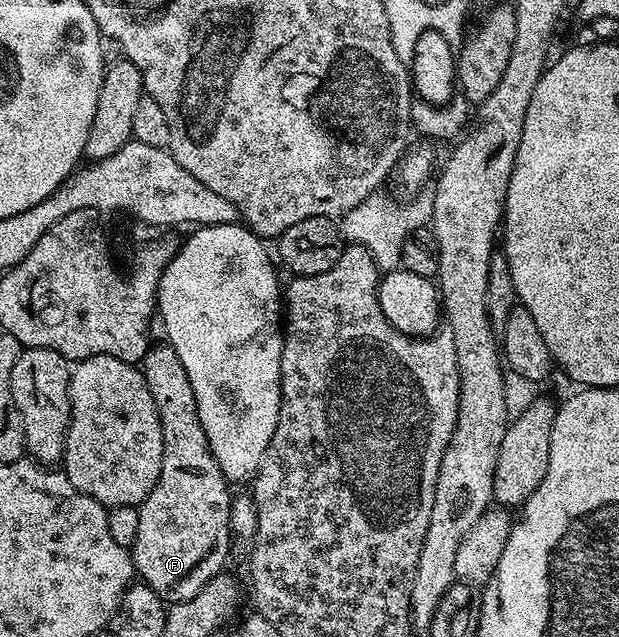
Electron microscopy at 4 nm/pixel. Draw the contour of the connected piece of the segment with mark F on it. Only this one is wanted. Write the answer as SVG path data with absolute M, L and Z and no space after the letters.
M168 344L150 345L143 359L143 373L147 380L147 388L151 388L151 397L155 399L157 411L159 412L159 420L163 428L163 468L159 472L159 480L155 484L155 488L144 499L139 507L139 529L136 536L135 544L131 548L133 556L134 571L138 577L147 584L152 590L158 593L159 597L171 602L185 601L195 597L207 583L224 569L224 562L229 552L229 542L232 543L232 530L230 528L230 504L232 502L232 493L229 494L230 487L227 485L223 472L219 468L219 464L215 460L215 456L210 452L207 444L207 436L203 432L203 424L199 420L199 412L195 404L195 392L191 392L191 380L187 380L187 368L183 368L183 360L179 360L179 356L175 352L175 348Z

